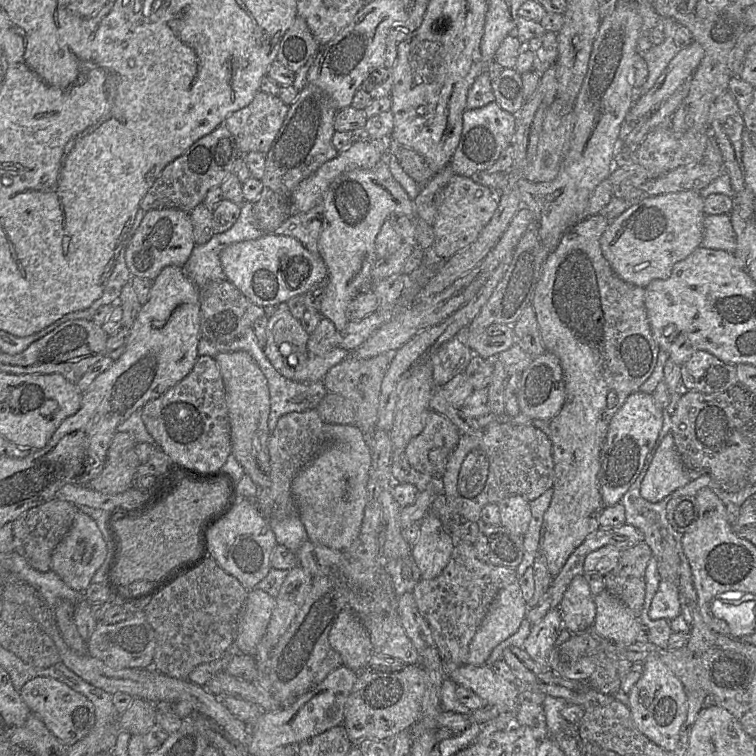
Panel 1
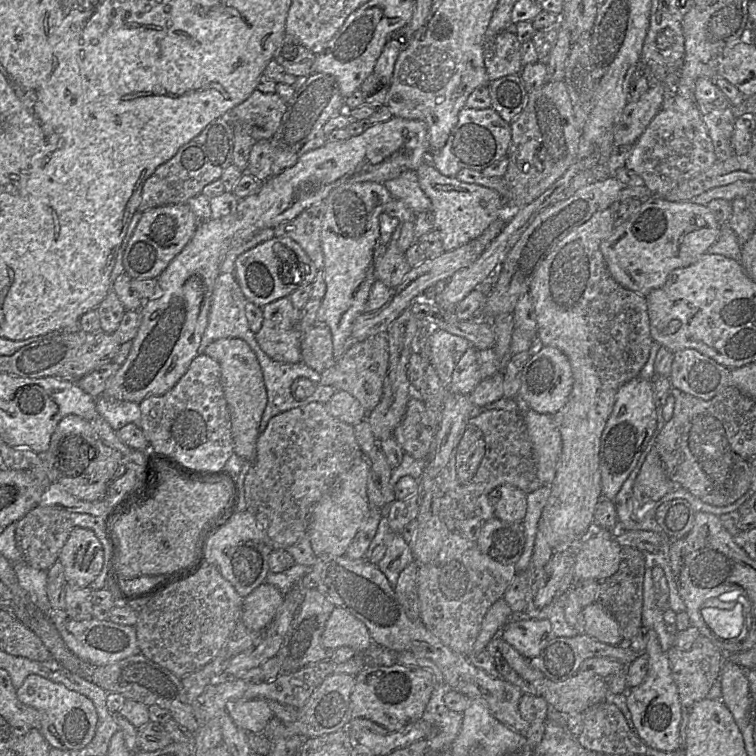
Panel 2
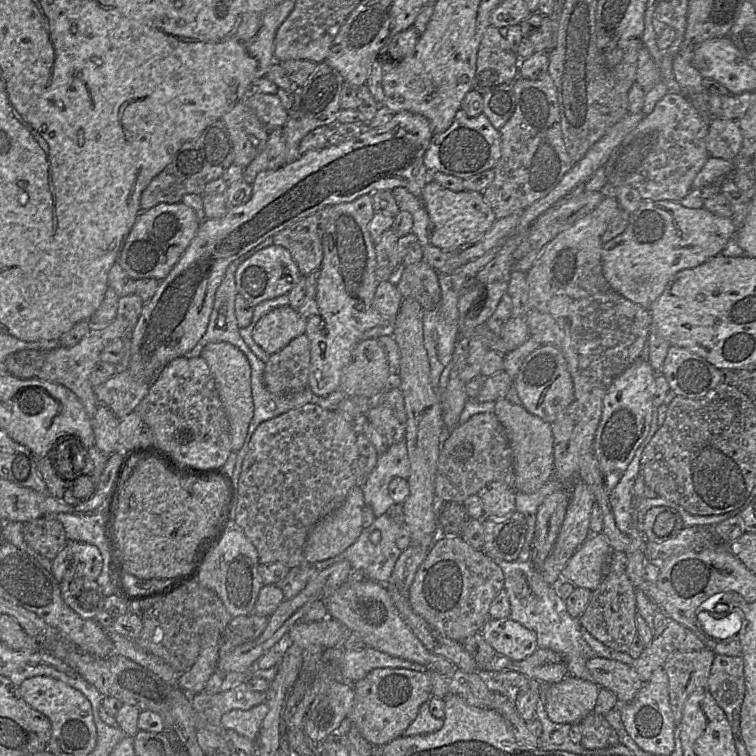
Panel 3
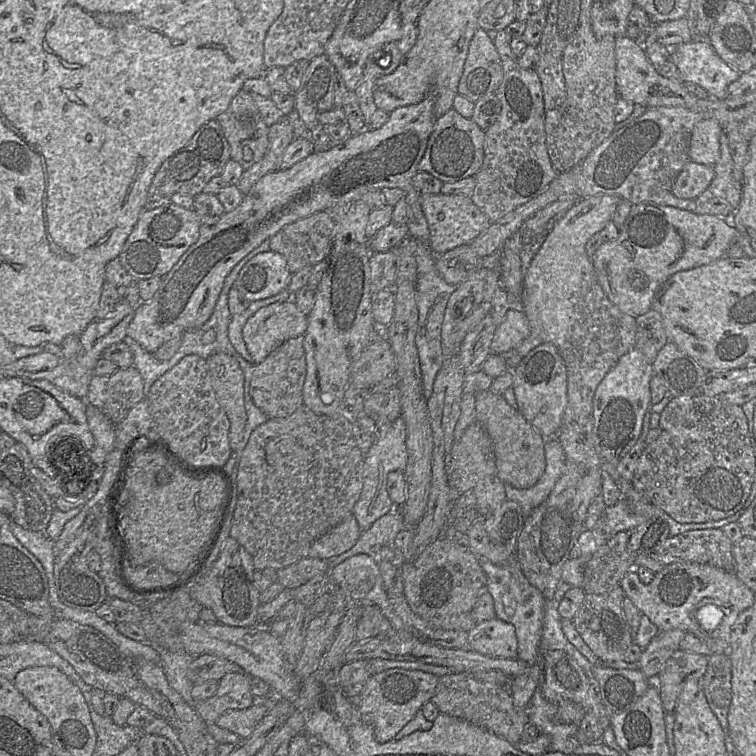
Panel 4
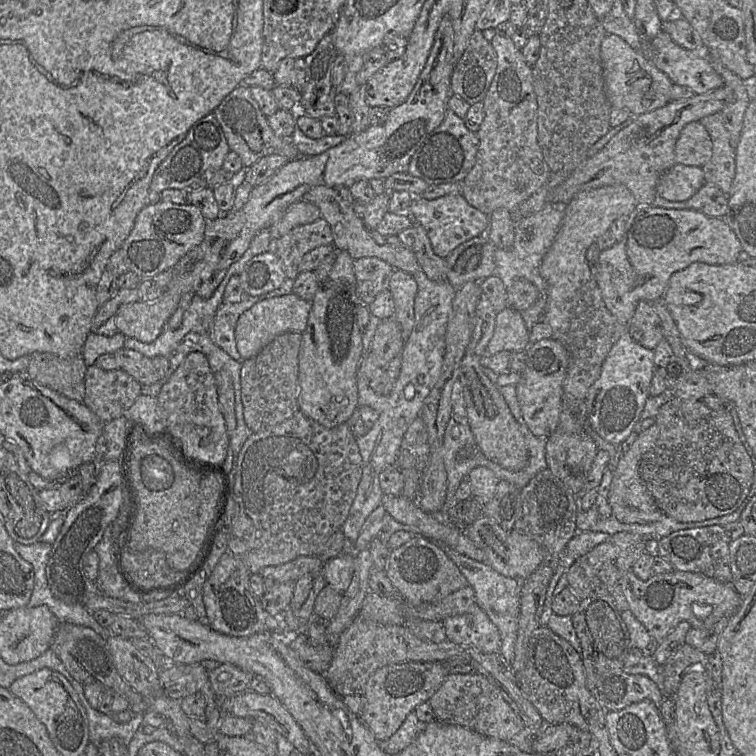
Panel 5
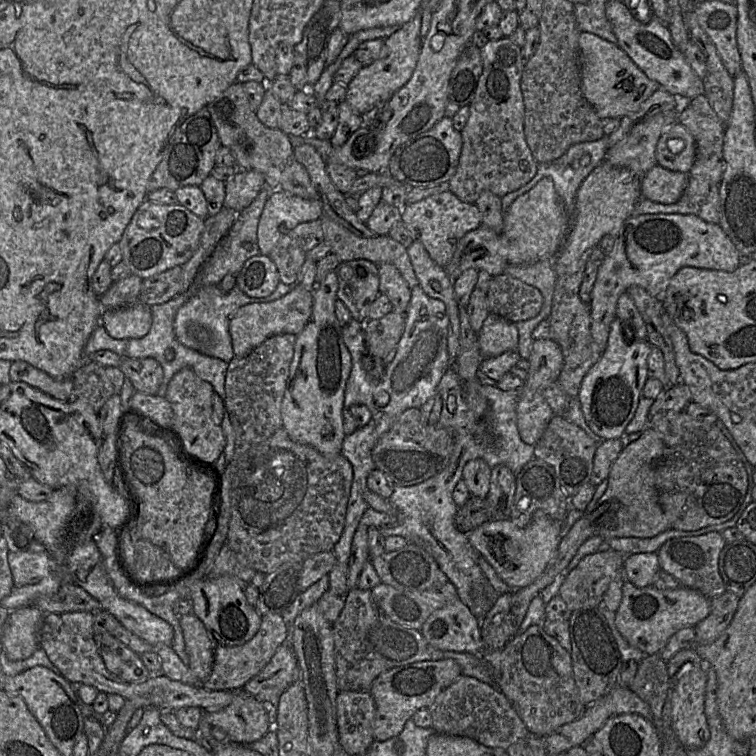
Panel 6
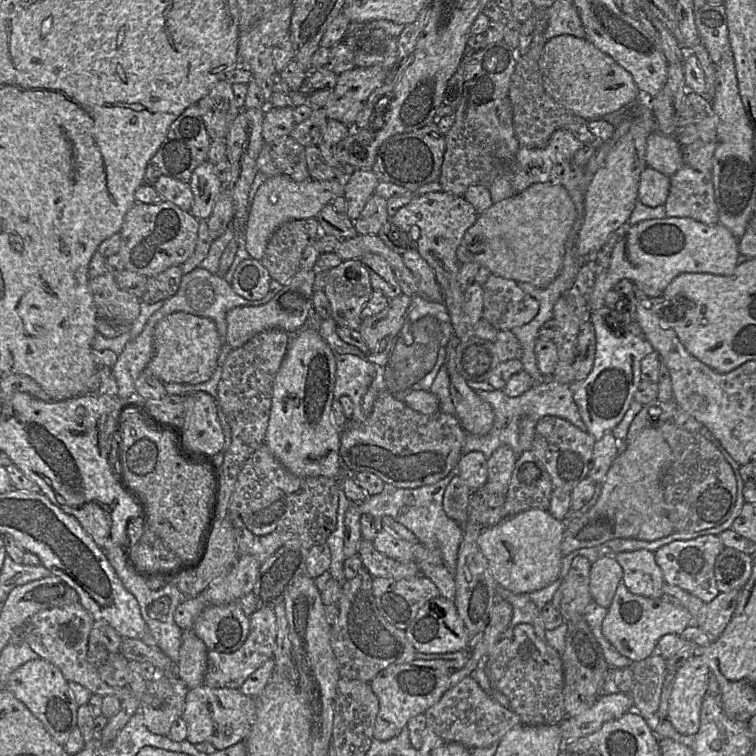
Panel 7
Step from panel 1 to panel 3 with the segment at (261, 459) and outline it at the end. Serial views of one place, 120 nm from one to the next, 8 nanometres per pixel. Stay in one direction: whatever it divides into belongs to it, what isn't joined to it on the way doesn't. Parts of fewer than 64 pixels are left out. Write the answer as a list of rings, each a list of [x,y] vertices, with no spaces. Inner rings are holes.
[[[224,341],[207,344],[202,350],[201,357],[210,368],[217,393],[230,421],[232,451],[239,451],[245,442],[254,415],[250,363],[241,350]]]

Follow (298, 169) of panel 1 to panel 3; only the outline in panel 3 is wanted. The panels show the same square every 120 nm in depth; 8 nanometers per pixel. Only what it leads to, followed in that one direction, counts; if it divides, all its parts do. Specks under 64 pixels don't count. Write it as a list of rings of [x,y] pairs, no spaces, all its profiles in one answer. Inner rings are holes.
[[[325,61],[317,64],[314,71],[309,75],[302,86],[298,86],[297,92],[294,92],[294,103],[291,107],[288,120],[283,125],[283,137],[285,143],[284,164],[291,163],[298,159],[299,144],[303,137],[310,131],[320,126],[333,126],[337,123],[337,115],[341,110],[341,92],[344,85],[344,79],[341,74],[331,67]]]

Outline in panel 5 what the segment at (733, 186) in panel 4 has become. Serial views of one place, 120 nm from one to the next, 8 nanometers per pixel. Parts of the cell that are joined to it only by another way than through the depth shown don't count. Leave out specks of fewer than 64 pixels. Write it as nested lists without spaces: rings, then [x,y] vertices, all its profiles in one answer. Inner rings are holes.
[[[720,112],[708,115],[699,122],[706,128],[712,142],[711,158],[701,167],[704,179],[728,195],[735,176],[735,148],[730,145]]]

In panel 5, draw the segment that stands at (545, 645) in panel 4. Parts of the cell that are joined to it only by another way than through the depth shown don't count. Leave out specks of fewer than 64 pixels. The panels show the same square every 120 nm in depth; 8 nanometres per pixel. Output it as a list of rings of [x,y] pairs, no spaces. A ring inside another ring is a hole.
[[[448,546],[441,547],[465,576],[469,586],[473,588],[476,605],[479,606],[497,626],[501,638],[499,653],[509,664],[512,664],[514,659],[514,647],[518,634],[522,581],[501,575],[484,562],[479,562],[460,554]]]

